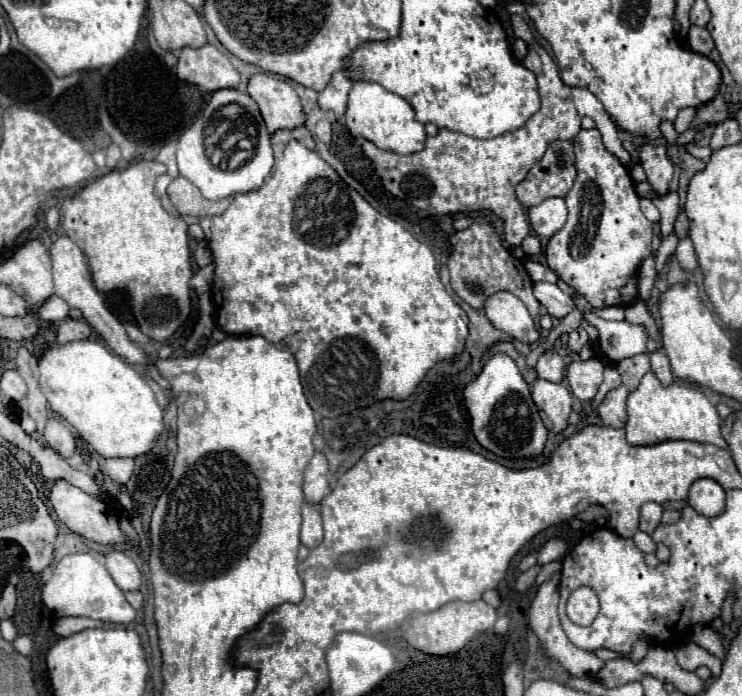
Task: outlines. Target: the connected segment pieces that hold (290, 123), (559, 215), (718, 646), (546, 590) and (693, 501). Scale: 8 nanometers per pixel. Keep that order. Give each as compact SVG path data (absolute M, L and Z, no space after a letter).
M256 74L250 78L246 92L256 100L270 134L282 128L304 126L306 114L300 96L284 78L274 74Z
M548 198L542 204L532 206L528 210L528 216L532 230L542 238L550 238L566 224L564 198Z
M694 626L692 628L692 640L698 646L702 646L704 650L708 650L710 654L718 654L724 660L724 656L726 656L724 644L722 644L722 640L716 636L716 632L710 626Z
M554 574L552 580L544 582L544 584L538 588L536 598L532 600L530 610L528 610L528 622L530 622L532 632L538 636L540 646L542 646L542 650L544 650L544 654L546 654L548 658L552 658L552 660L556 660L558 664L562 664L572 676L590 678L592 674L596 674L596 672L604 666L604 662L598 660L592 652L586 652L586 650L576 648L576 646L568 640L568 636L564 634L564 630L562 630L562 626L560 626L560 620L558 620L558 612L556 612L556 608L558 608L558 582L560 582L560 574Z
M702 478L702 480L696 480L690 486L688 504L694 510L698 510L702 516L718 516L718 514L722 514L724 500L726 500L726 492L716 480Z

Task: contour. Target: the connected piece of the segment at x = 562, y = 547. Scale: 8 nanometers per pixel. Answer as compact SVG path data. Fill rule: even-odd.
M552 538L552 540L548 540L546 544L544 544L544 548L540 550L540 554L538 554L538 564L548 564L548 562L552 562L552 560L558 560L560 556L564 556L566 552L568 552L568 544L564 542L564 540L560 540L560 538Z

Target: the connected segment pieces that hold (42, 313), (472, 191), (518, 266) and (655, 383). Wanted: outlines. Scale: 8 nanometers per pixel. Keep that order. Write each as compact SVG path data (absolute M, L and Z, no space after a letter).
M52 296L40 306L38 316L42 320L52 320L52 322L64 320L66 318L66 302L62 298L58 298L58 296Z
M512 16L512 28L514 36L520 36L530 42L530 52L526 58L522 58L522 62L538 76L542 98L540 110L522 128L500 134L490 140L476 140L466 134L440 130L438 136L430 136L426 140L426 148L422 152L408 156L400 156L392 150L382 150L372 142L364 142L362 150L372 160L376 174L382 178L382 184L390 194L402 198L414 208L426 210L432 216L492 210L506 224L506 242L510 246L520 246L522 240L530 234L530 226L524 216L524 206L518 202L518 198L514 198L514 186L522 182L522 178L526 178L530 166L538 162L538 158L542 158L546 146L554 138L572 140L580 132L582 118L594 116L604 146L622 164L630 164L630 154L622 148L622 142L618 140L618 128L614 126L612 118L606 114L598 98L594 98L594 94L590 94L586 88L570 88L562 82L556 62L542 46L532 42L532 32L520 16Z
M478 216L470 228L454 232L450 242L452 242L452 254L448 260L448 270L452 276L450 284L464 302L468 302L474 310L482 310L488 296L492 296L500 290L508 290L510 294L518 296L526 304L532 318L538 318L540 302L532 294L534 282L530 280L528 272L524 270L524 264L518 258L514 258L508 248L504 248L500 234L488 222L486 216Z
M648 372L640 386L628 396L628 422L626 440L632 446L654 446L664 440L692 440L702 444L714 444L726 448L726 440L720 432L720 416L716 408L708 402L700 388L684 382L674 382L662 386L660 380Z

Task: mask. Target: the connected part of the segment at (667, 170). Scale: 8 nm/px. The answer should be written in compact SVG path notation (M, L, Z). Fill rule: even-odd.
M640 146L640 160L642 160L642 168L646 170L648 176L648 184L650 188L658 194L658 196L666 196L668 184L672 180L674 174L674 164L668 160L666 156L666 148L664 146Z

